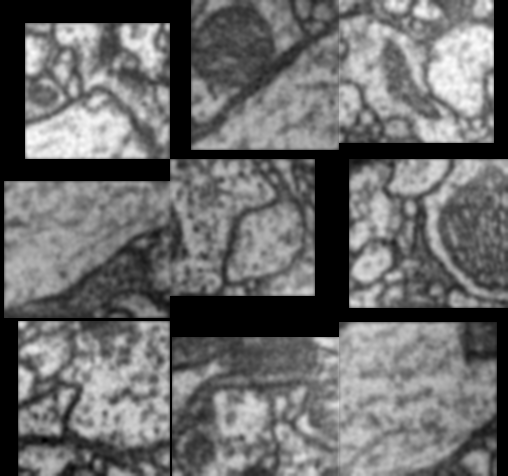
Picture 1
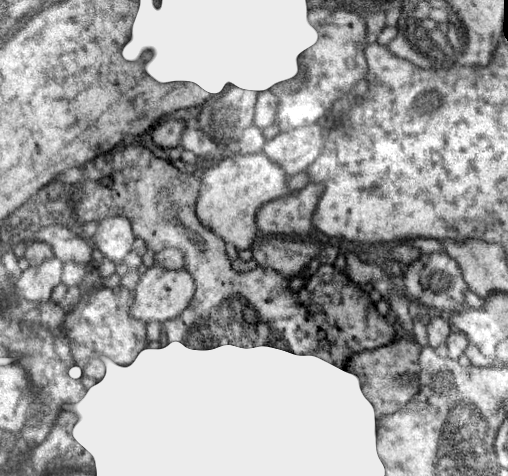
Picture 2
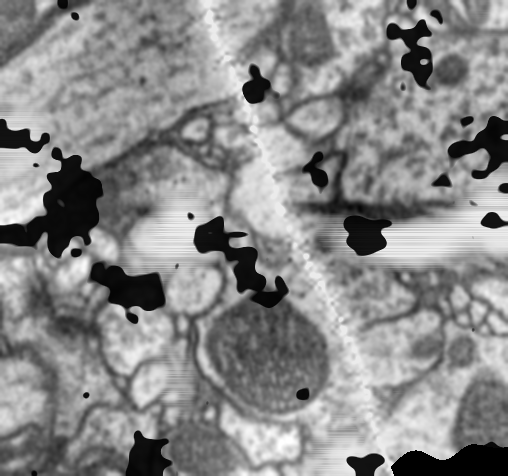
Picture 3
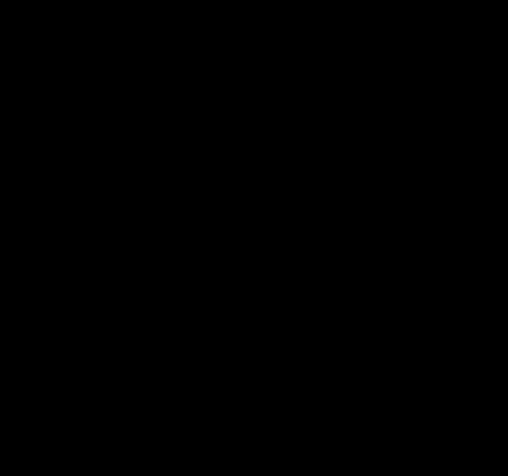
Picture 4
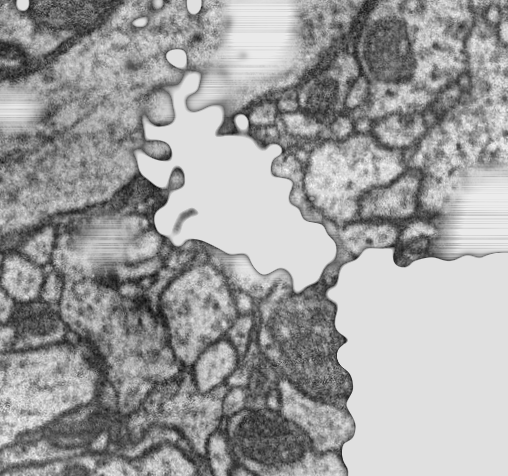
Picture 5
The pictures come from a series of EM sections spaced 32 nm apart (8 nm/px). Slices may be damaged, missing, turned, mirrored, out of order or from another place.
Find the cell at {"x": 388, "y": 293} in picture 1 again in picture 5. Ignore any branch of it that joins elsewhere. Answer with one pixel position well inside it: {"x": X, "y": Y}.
{"x": 236, "y": 399}

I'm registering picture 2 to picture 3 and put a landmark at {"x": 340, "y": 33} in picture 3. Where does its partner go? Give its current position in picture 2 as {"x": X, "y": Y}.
{"x": 320, "y": 63}

